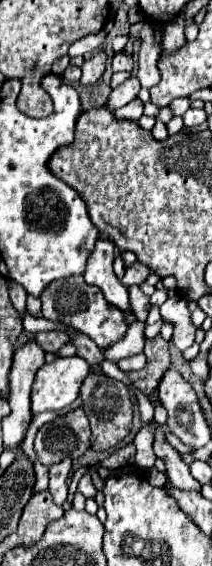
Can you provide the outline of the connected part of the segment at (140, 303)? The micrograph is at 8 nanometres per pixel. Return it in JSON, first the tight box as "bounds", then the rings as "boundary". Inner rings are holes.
{"bounds":[130,287,150,322],"boundary":[[[130,287],[130,303],[132,303],[132,311],[136,315],[138,321],[145,322],[150,308],[150,299],[142,293],[140,287]]]}

